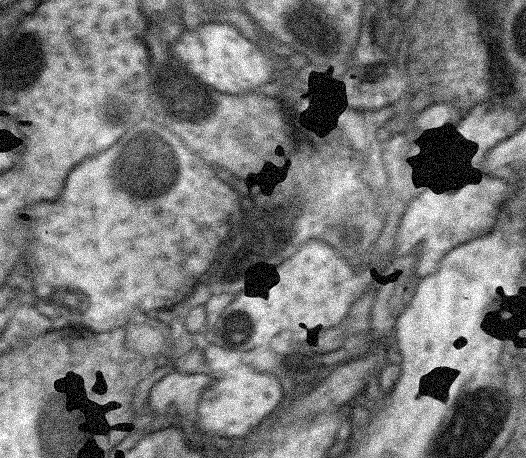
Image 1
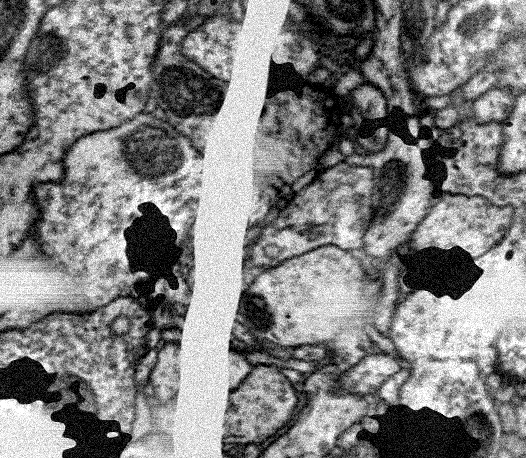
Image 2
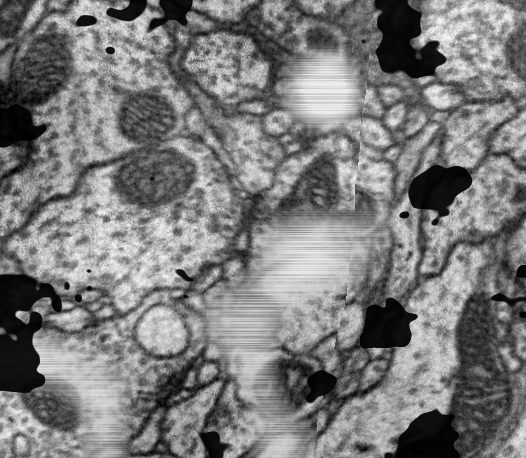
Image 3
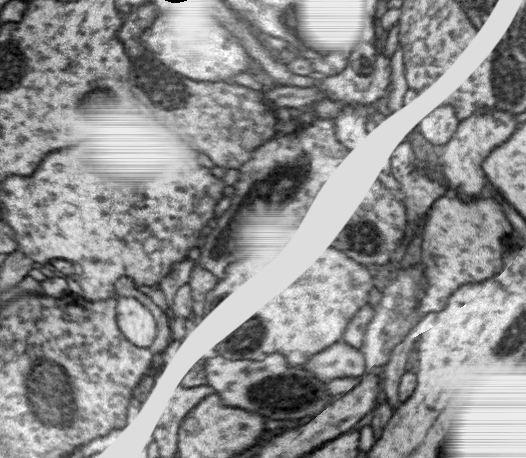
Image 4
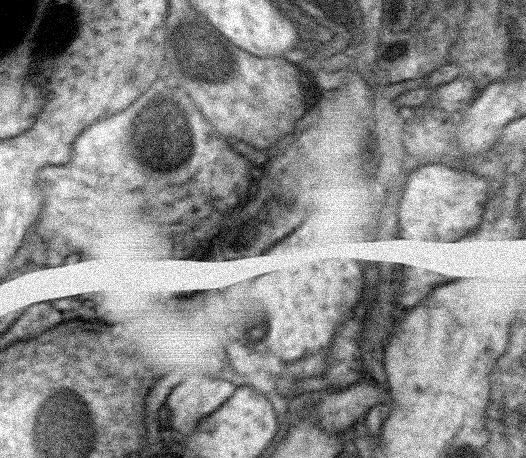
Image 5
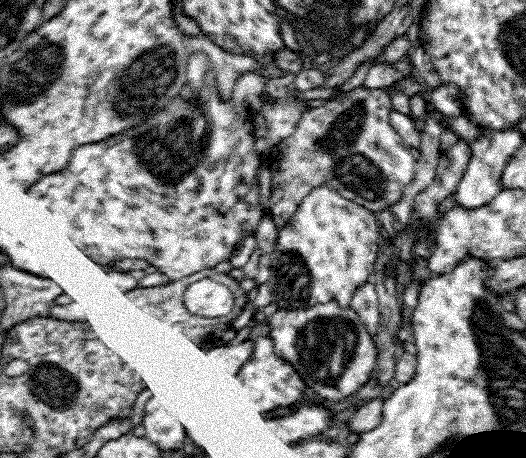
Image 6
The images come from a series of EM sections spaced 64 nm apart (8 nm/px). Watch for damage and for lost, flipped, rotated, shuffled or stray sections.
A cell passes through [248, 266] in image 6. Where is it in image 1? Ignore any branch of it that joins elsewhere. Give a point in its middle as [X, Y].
[197, 322]

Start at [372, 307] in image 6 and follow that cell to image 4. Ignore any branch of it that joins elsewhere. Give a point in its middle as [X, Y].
[341, 361]

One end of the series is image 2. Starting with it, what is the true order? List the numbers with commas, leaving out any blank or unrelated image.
2, 5, 1, 4, 3, 6

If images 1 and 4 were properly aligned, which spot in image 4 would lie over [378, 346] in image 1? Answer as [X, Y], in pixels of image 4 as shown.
[400, 354]

